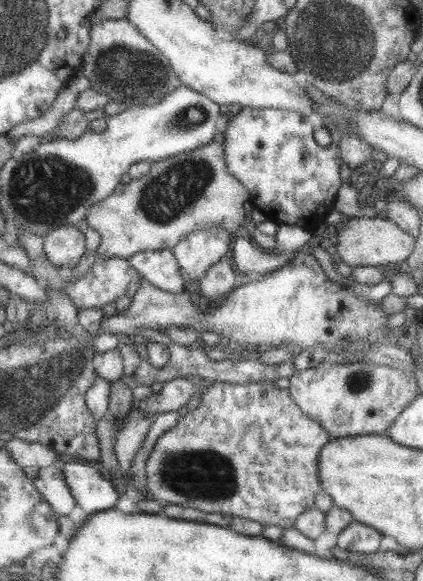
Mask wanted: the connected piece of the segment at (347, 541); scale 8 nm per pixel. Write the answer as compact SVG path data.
M354 521L338 533L336 545L344 551L374 553L380 545L382 536L376 529Z

